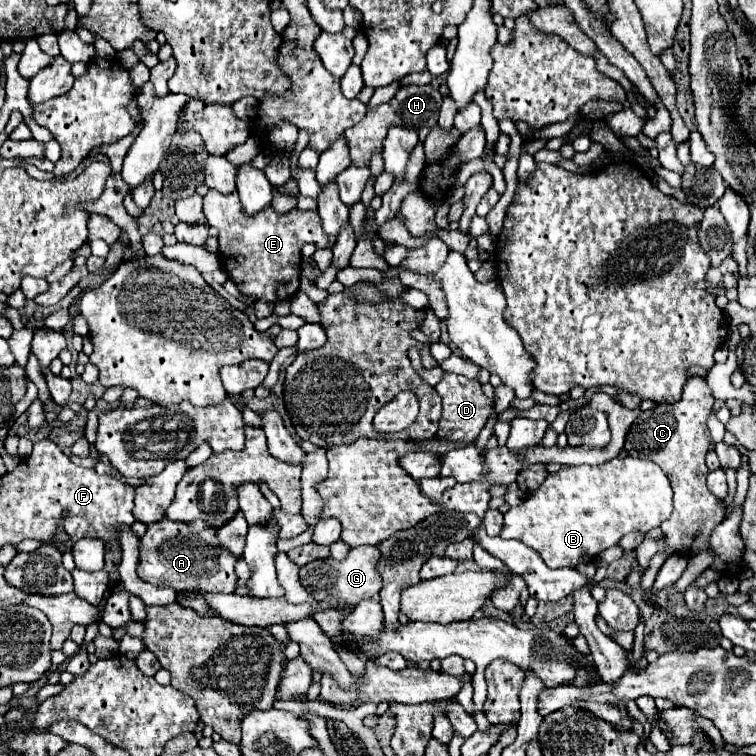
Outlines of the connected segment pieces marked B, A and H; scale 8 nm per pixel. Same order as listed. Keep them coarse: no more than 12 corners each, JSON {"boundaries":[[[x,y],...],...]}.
{"boundaries":[[[637,457],[561,467],[501,539],[577,567],[673,509]],[[163,517],[141,537],[155,587],[235,593],[217,527]],[[403,85],[343,133],[351,161],[367,165],[391,125],[435,127],[443,97]]]}

